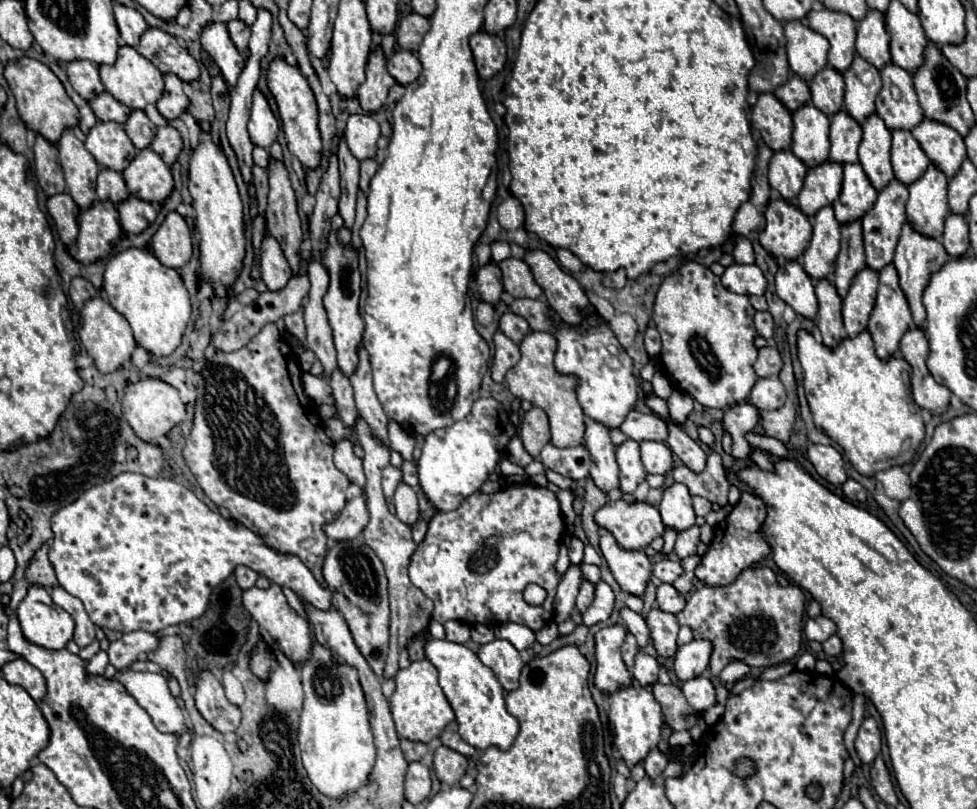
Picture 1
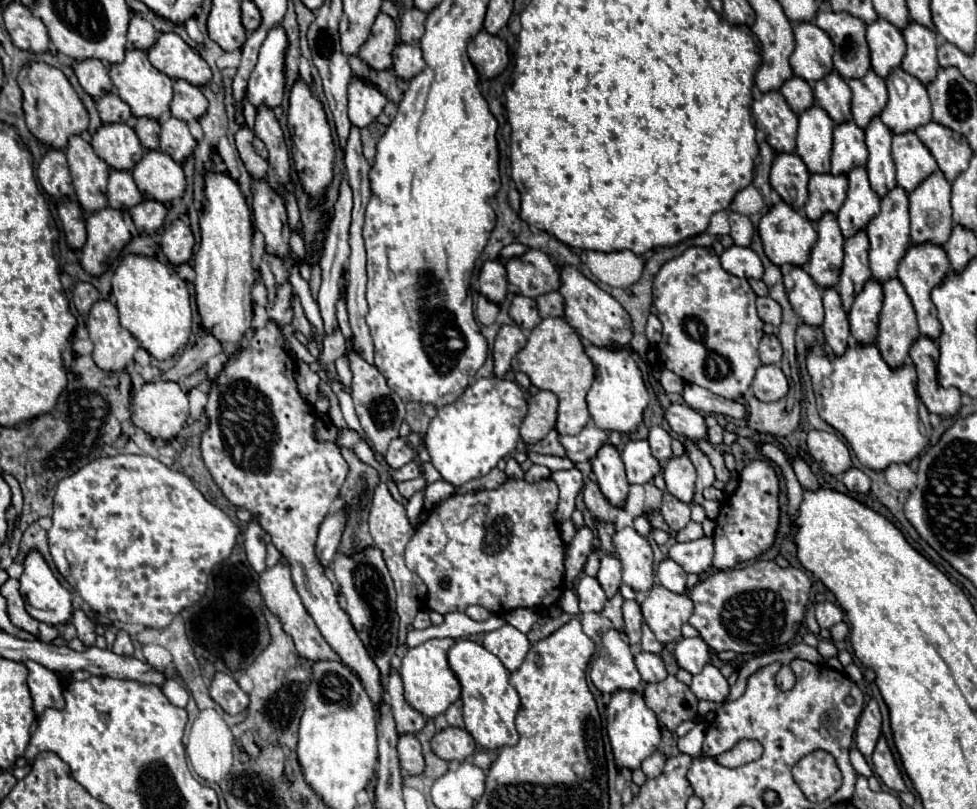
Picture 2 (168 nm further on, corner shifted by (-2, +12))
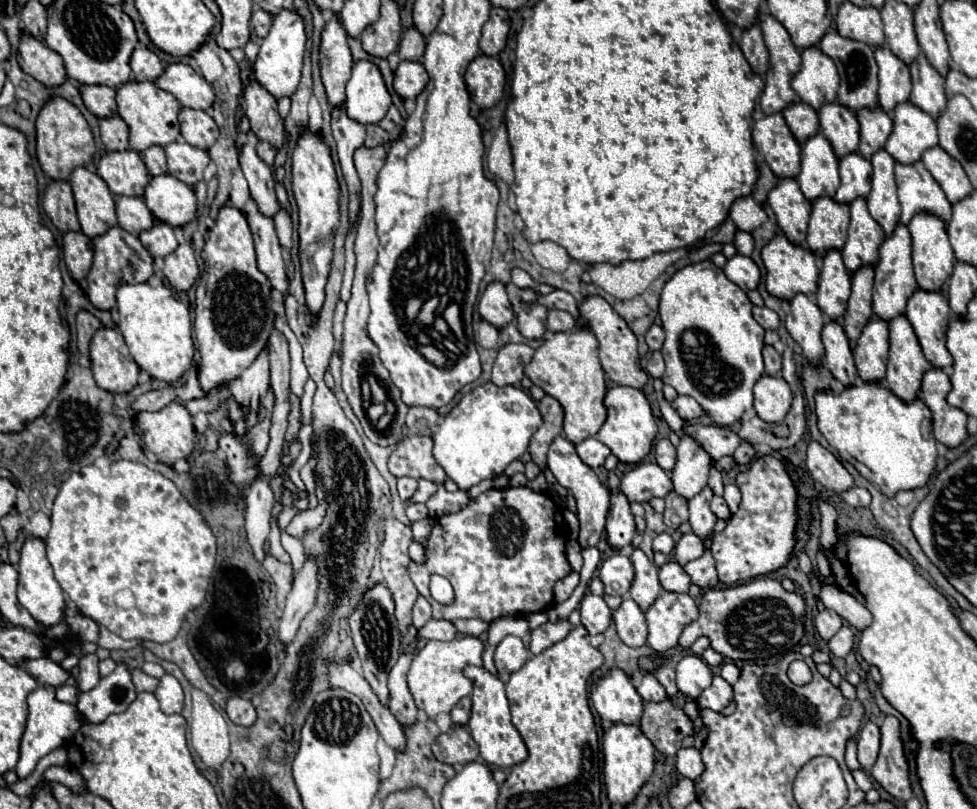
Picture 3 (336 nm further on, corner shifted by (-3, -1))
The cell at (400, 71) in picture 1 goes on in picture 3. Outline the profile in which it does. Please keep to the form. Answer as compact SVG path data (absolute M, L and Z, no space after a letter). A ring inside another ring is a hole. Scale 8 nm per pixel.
M402 60L394 72L394 90L400 98L416 98L428 84L428 74L420 62Z

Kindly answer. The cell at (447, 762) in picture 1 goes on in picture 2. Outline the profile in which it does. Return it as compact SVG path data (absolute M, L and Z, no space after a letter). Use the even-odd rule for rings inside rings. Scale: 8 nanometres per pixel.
M447 727L433 735L431 749L445 761L465 761L475 751L475 741L469 731L459 727Z

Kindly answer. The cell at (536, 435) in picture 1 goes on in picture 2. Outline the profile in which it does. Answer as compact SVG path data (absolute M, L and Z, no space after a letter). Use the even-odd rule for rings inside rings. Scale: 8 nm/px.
M539 391L529 401L529 415L521 425L521 439L525 443L537 443L547 435L557 421L557 395L551 391Z

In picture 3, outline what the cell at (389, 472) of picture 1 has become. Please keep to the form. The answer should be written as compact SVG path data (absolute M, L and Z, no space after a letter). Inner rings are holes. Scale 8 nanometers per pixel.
M408 436L406 440L402 440L388 460L388 470L396 478L426 478L436 484L446 480L444 470L432 456L432 438L428 436Z

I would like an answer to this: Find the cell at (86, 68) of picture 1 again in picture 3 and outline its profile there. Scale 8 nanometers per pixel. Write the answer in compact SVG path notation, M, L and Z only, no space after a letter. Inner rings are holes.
M84 84L80 86L80 94L82 94L86 108L98 118L116 116L116 102L114 102L116 90L114 88L102 86L102 84L90 84L90 86Z

